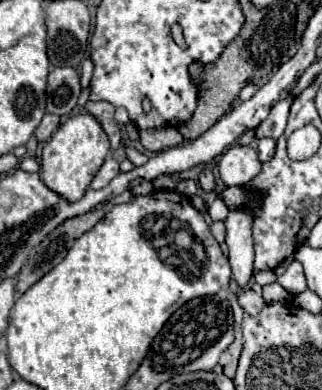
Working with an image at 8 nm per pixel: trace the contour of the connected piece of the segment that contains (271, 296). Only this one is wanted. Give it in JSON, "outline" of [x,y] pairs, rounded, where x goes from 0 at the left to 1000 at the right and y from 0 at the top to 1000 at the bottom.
{"outline":[[[845,726],[845,731],[820,736],[820,772],[826,777],[894,777],[901,756],[894,756],[894,746],[876,731]]]}

